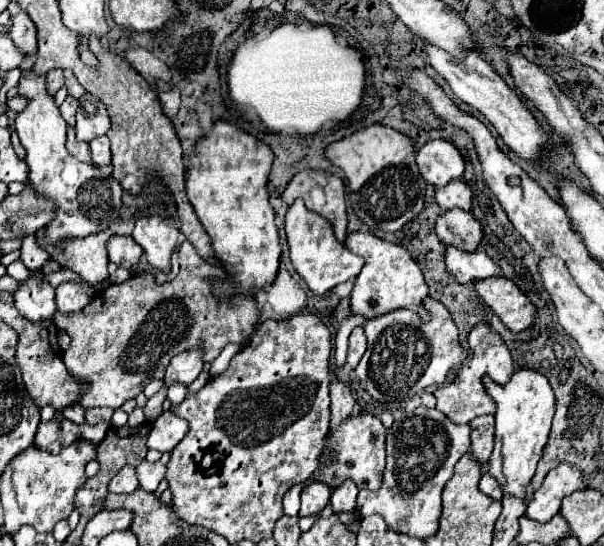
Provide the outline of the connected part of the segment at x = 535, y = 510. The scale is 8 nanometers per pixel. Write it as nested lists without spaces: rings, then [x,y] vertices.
[[[560,464],[546,474],[540,490],[534,492],[526,516],[538,522],[548,522],[554,514],[558,514],[560,500],[564,496],[584,488],[586,486],[582,482],[582,472],[568,464]]]

